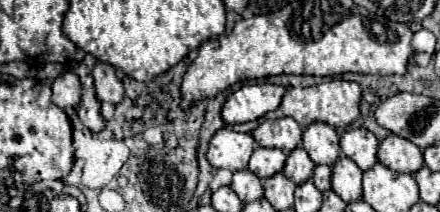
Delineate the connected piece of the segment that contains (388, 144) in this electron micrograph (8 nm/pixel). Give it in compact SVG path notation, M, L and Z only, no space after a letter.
M390 134L384 142L380 142L378 160L390 170L404 174L414 174L424 166L422 150L410 140L396 134Z

